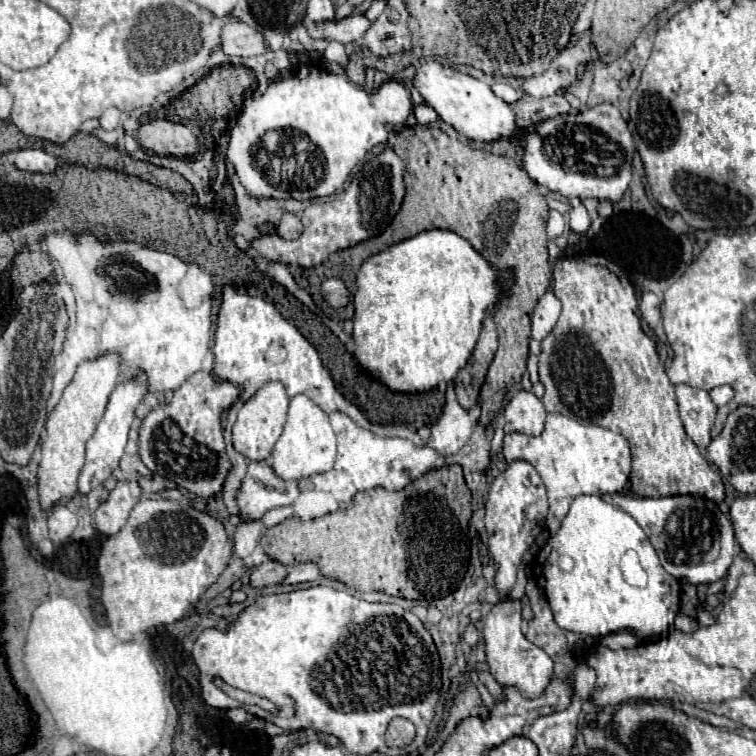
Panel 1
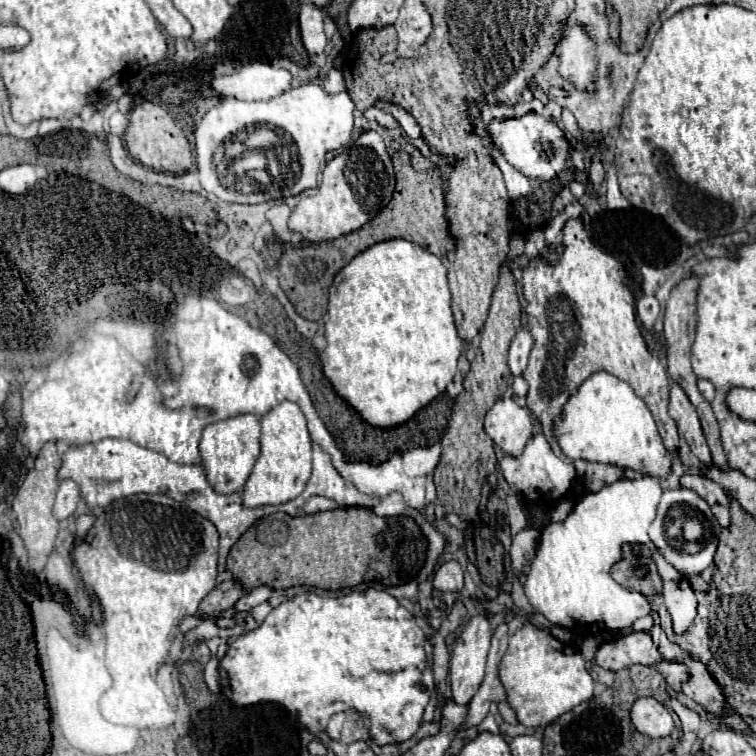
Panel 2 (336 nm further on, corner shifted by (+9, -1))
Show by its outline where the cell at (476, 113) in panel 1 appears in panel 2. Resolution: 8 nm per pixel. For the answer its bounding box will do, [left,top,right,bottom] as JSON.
[486,111,572,181]

